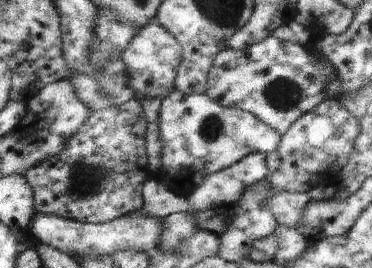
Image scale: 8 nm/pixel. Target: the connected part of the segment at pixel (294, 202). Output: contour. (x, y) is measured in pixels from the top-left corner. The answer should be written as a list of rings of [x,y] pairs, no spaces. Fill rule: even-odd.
[[[281,192],[266,199],[266,207],[272,212],[277,225],[297,228],[298,221],[303,214],[305,204],[310,200],[310,194],[291,194]]]

